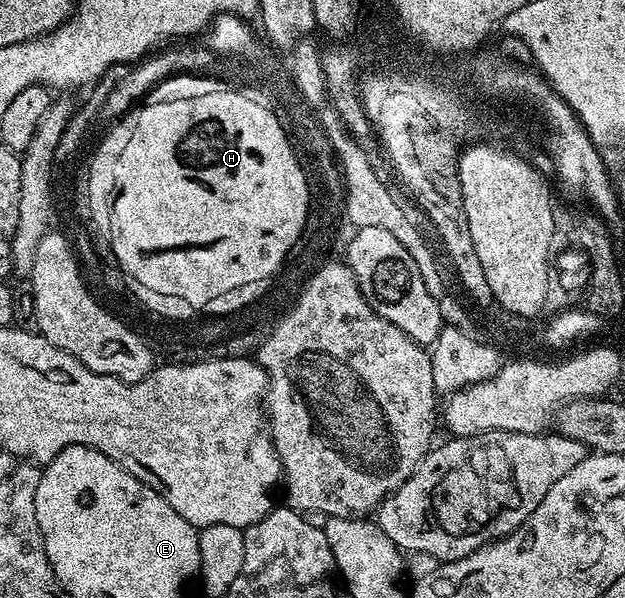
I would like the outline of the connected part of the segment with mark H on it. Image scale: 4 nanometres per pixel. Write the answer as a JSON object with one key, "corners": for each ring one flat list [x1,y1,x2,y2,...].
{"corners":[[223,89,206,97,197,97,192,102,146,105,140,109,140,127,136,127,136,135,132,135,132,143,128,143,128,151,124,151,120,167,116,167,116,207,112,207,110,239,115,241,117,254,124,260,127,273,134,277,138,287,156,287,156,291,168,291,168,295,184,295,184,299,192,299,192,303,204,303,204,299,212,299,216,291,236,287,236,283,248,283,248,279,260,279,260,275,267,276,279,263,285,248,295,239,303,219,303,203,307,200,306,177,300,165,294,165,292,169,293,157,290,141,286,133,282,133,276,114,265,104,250,101,240,89]]}

